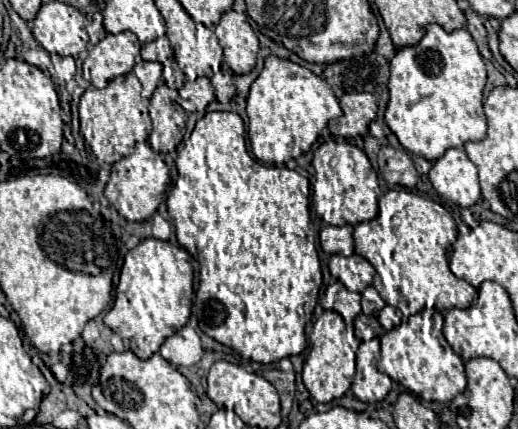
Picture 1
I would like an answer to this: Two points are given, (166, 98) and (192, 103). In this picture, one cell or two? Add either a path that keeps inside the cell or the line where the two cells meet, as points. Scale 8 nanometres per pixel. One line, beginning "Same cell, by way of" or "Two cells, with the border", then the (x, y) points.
Two cells, with the border (178, 90), (179, 103), (181, 106)

